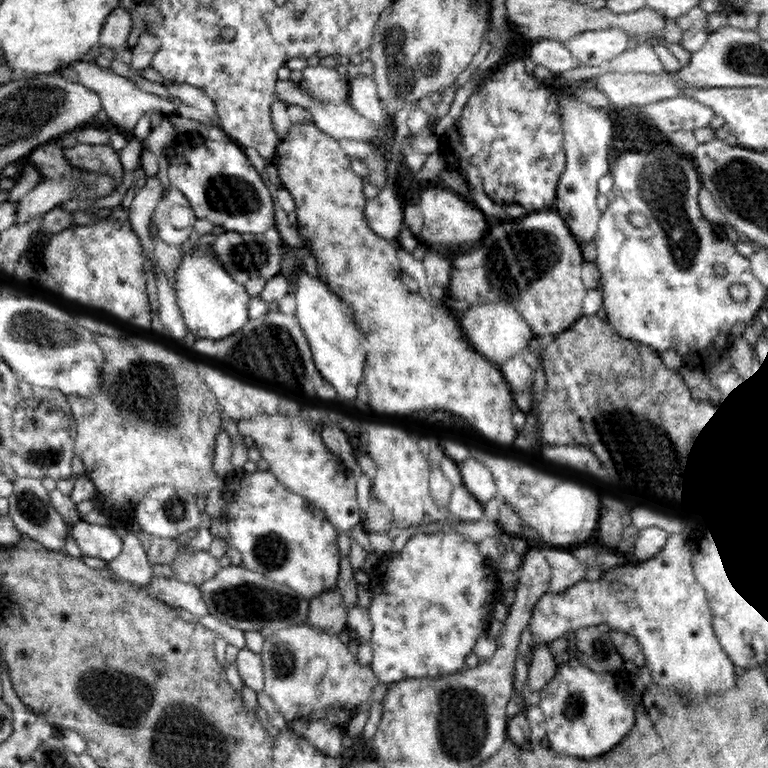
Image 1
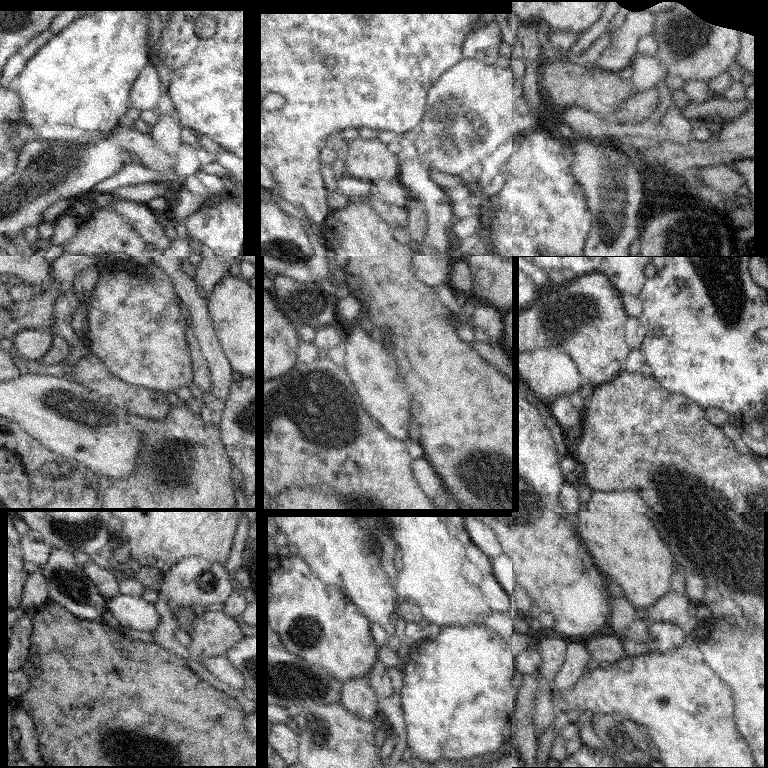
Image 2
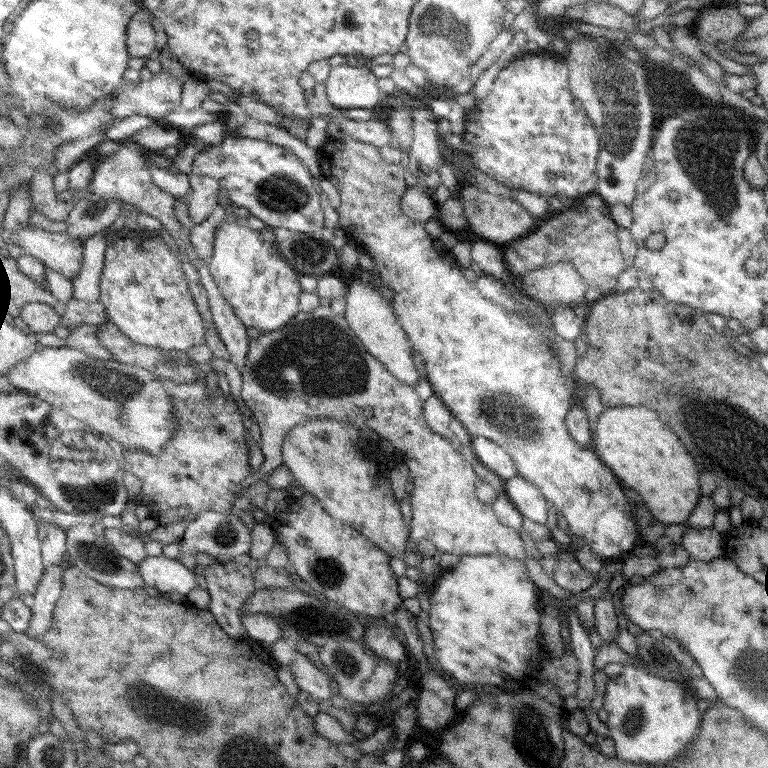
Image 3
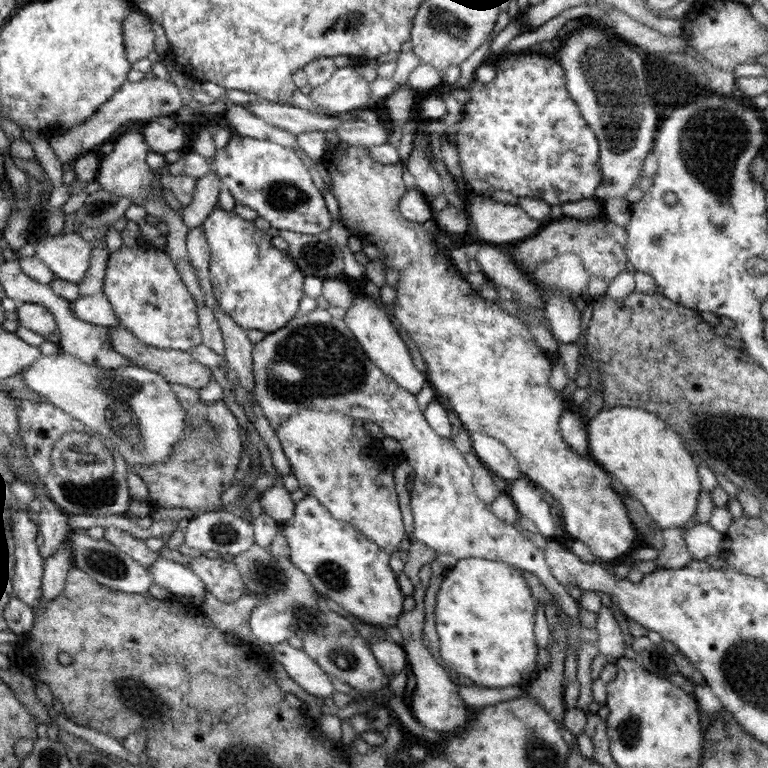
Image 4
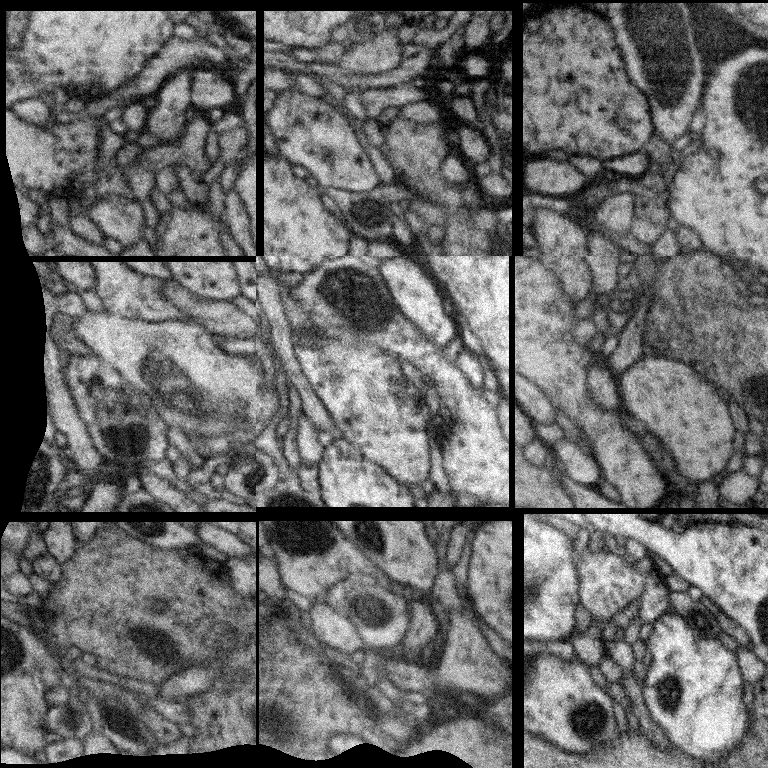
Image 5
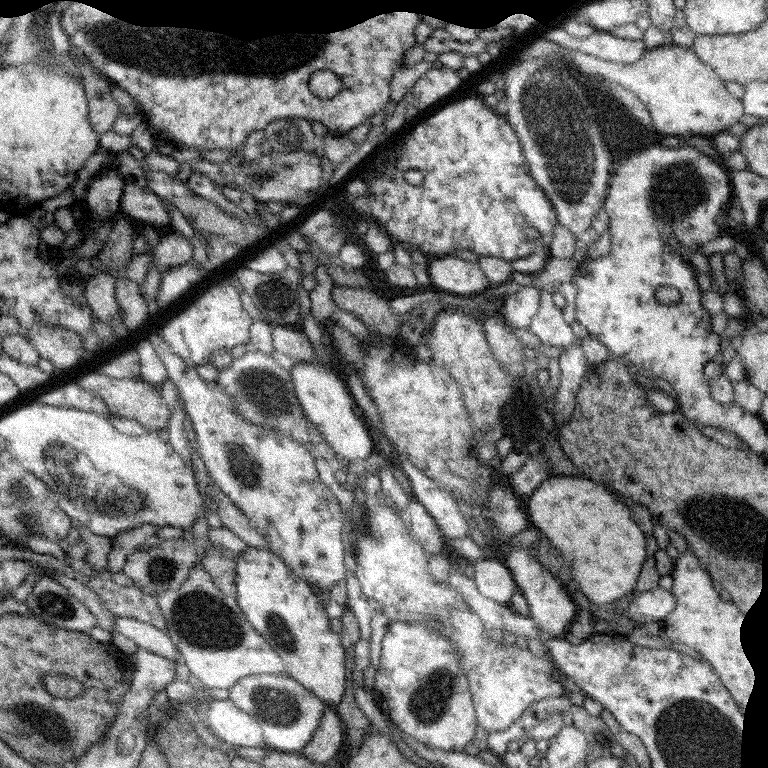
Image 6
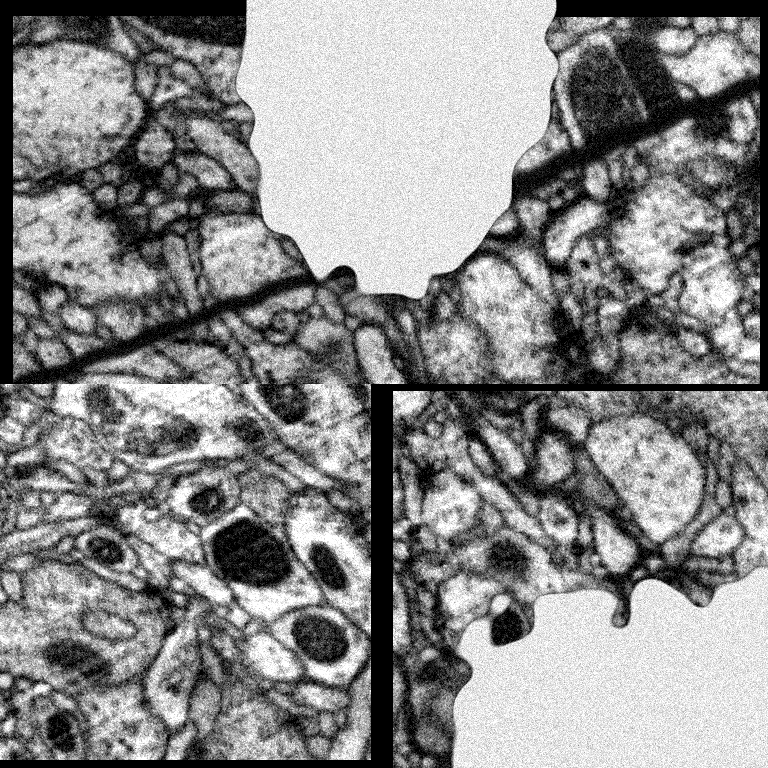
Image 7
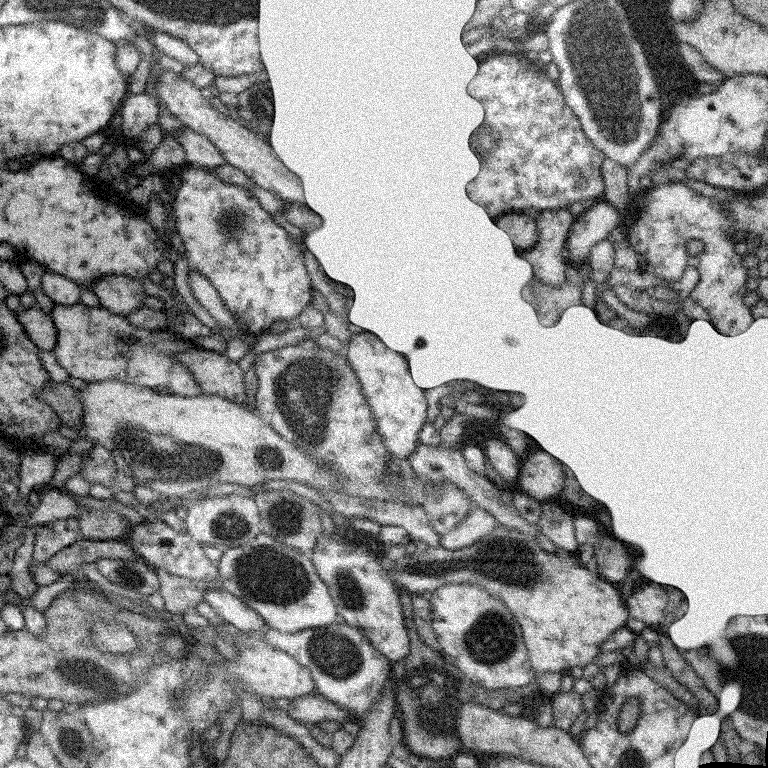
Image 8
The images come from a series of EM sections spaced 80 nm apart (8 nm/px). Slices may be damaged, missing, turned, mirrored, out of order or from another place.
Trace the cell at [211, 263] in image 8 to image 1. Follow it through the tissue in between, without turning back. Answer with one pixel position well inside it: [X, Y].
[214, 306]

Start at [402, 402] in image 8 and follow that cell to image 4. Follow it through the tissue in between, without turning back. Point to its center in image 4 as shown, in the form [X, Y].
[380, 340]

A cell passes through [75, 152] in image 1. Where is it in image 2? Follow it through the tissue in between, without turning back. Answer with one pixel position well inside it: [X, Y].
[144, 218]

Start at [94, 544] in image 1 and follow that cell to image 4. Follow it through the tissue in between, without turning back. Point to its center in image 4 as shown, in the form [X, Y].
[173, 576]

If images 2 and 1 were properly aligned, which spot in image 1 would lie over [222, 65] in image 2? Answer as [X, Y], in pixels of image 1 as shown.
[190, 3]

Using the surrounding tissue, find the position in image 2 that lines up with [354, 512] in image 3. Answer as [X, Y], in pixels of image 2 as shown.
[339, 577]

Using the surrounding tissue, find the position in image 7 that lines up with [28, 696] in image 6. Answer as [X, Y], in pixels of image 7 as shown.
[77, 641]

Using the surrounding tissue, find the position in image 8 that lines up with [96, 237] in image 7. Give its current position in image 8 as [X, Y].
[79, 209]

